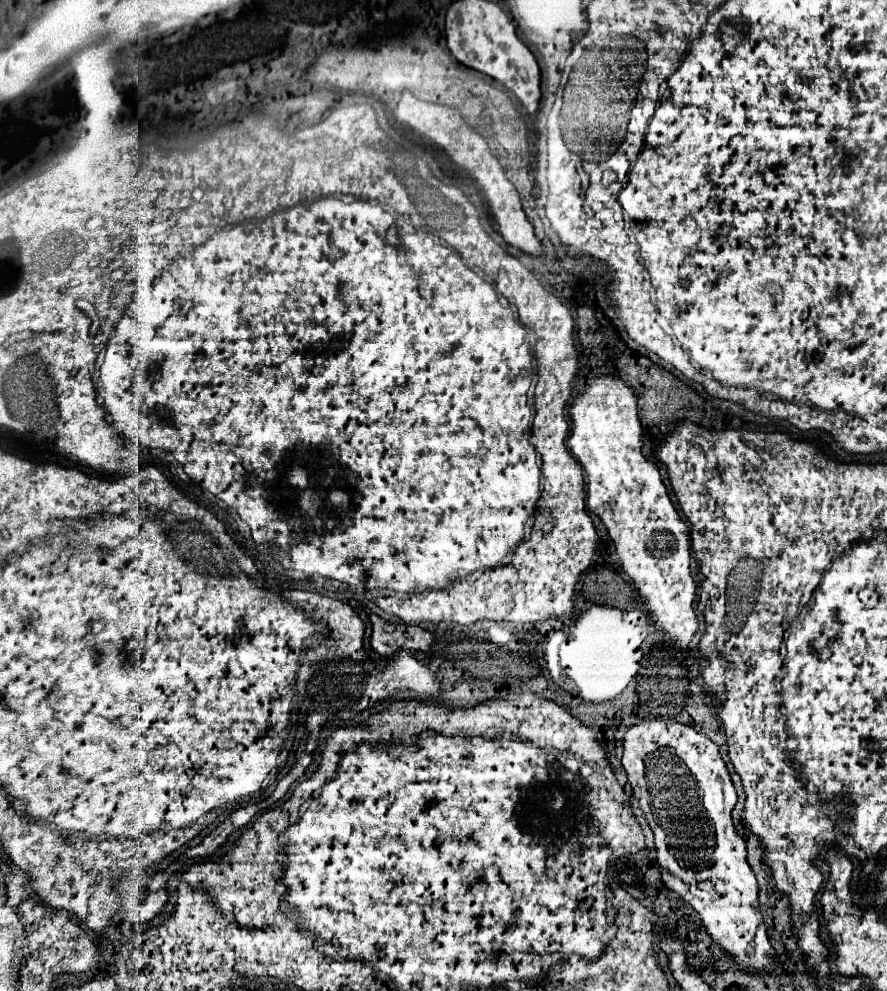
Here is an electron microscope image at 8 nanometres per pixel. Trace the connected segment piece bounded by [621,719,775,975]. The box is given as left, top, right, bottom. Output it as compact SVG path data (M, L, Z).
M639 719L639 723L631 725L625 733L621 763L627 771L633 795L639 799L639 805L655 833L657 863L661 867L665 887L675 891L687 905L695 909L713 943L725 949L741 971L757 975L763 967L775 961L775 949L767 939L767 929L759 911L759 887L747 863L745 843L737 835L731 821L731 809L737 803L737 791L719 755L719 747L703 731L697 731L689 725L671 719Z

